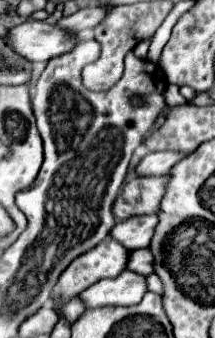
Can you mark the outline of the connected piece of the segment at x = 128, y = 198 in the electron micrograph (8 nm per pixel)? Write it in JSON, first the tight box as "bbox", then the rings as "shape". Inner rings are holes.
{"bbox":[112,177,166,219],"shape":[[[134,177],[128,179],[112,205],[116,219],[126,219],[132,215],[156,213],[160,199],[164,195],[166,177]]]}

